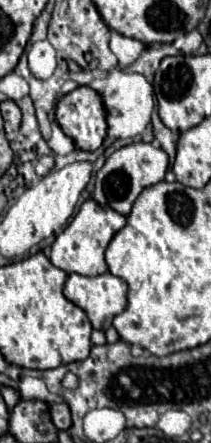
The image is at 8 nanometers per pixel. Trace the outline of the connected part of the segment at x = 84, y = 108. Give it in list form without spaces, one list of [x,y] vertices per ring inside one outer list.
[[[86,85],[76,87],[60,99],[56,105],[56,123],[84,151],[96,151],[108,129],[102,99]]]

